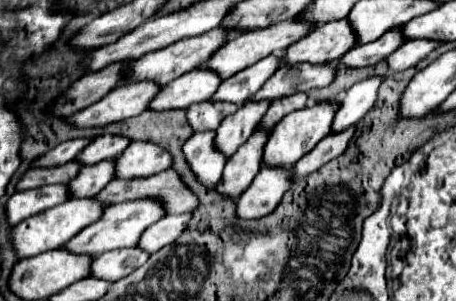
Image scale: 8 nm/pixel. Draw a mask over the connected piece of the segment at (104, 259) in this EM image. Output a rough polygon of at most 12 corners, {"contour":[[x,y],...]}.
{"contour":[[111,250],[91,262],[89,276],[115,282],[141,266],[149,254]]}

